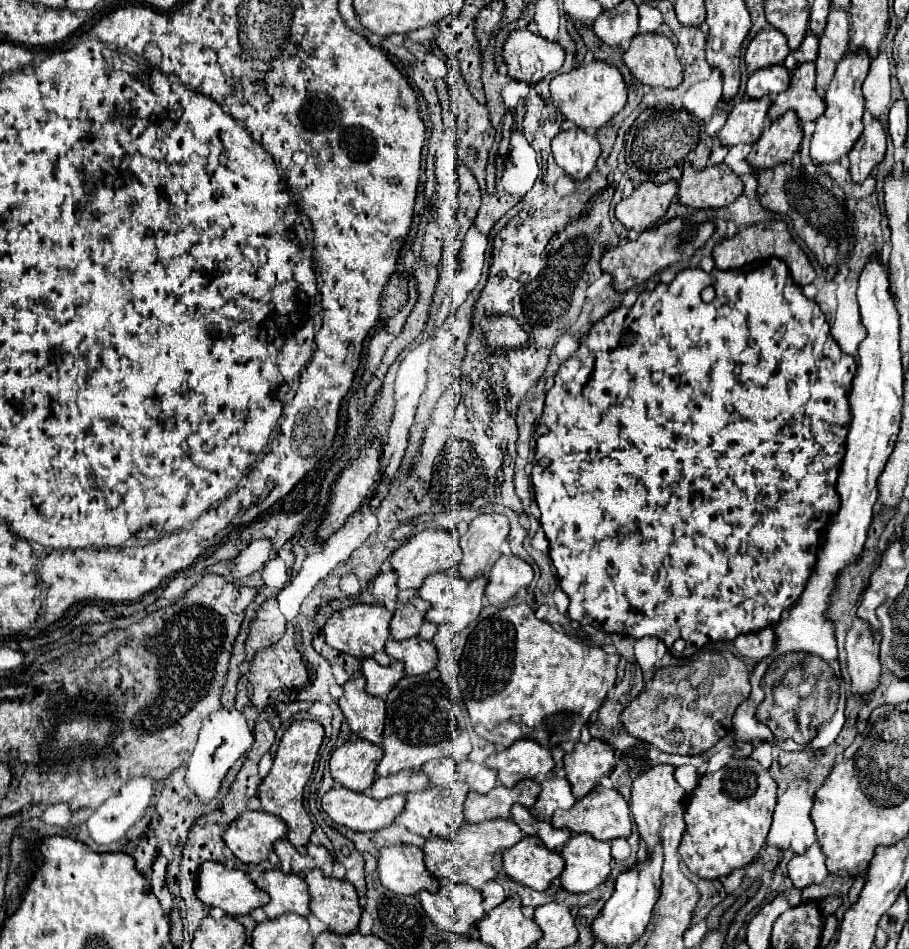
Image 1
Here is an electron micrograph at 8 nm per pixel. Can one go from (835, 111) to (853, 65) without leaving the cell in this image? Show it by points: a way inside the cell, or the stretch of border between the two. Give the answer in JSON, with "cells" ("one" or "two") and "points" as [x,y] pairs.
{"cells":"one","points":[[837,99],[847,63]]}

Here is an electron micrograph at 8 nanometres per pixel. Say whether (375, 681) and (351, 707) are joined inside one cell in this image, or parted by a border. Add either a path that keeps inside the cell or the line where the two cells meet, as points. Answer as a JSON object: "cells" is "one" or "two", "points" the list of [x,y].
{"cells":"two","points":[[361,674],[363,674],[363,676],[366,678],[366,691],[370,695],[384,697]]}

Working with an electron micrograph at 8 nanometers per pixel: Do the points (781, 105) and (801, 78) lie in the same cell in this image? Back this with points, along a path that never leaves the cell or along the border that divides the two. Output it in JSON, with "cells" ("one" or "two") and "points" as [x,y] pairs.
{"cells":"one","points":[[792,95]]}

